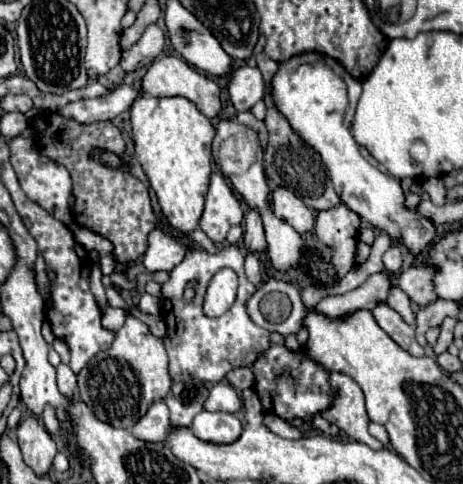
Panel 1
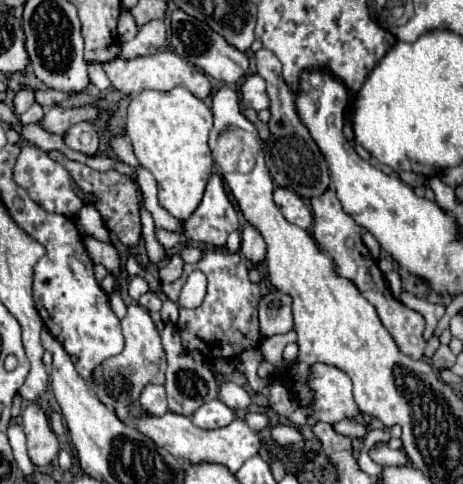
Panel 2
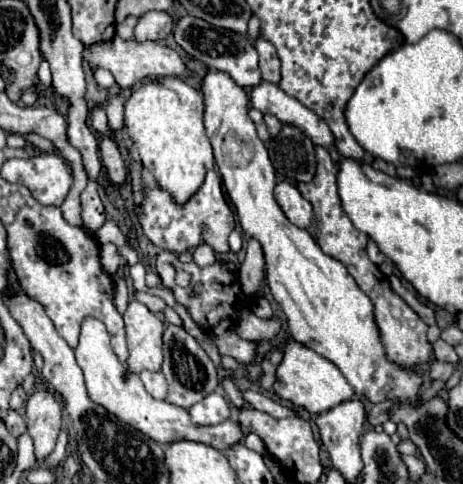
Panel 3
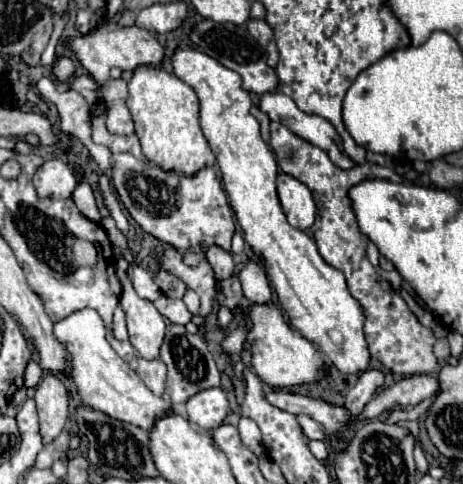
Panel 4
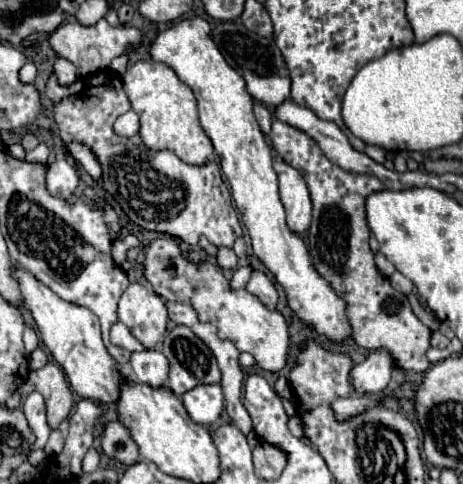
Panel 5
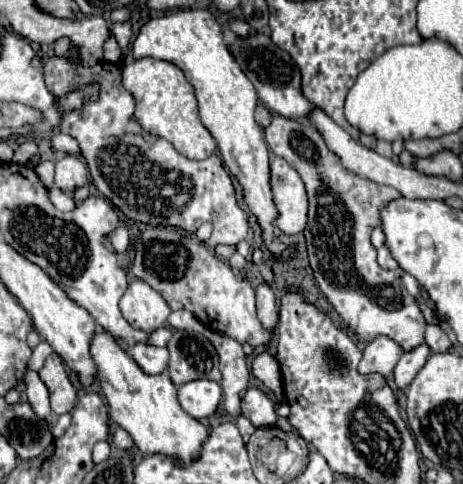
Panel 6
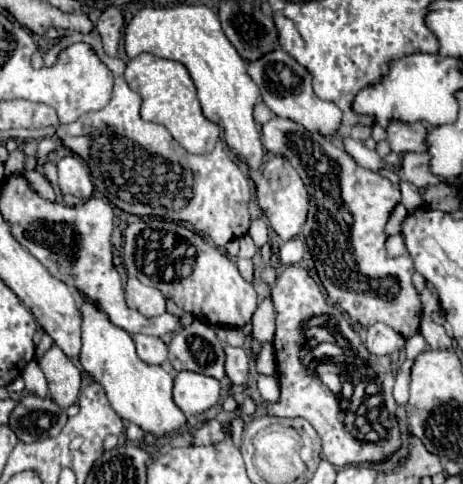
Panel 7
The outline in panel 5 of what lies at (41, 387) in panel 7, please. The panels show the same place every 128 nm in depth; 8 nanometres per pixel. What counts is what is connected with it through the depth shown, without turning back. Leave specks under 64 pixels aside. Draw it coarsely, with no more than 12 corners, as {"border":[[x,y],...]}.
{"border":[[28,394],[22,410],[38,436],[32,448],[44,448],[50,428],[44,396]]}

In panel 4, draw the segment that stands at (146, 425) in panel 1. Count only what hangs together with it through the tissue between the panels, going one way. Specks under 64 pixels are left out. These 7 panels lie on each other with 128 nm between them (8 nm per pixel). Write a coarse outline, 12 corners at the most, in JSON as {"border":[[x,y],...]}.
{"border":[[138,356],[136,372],[156,396],[166,386],[166,368],[160,358]]}

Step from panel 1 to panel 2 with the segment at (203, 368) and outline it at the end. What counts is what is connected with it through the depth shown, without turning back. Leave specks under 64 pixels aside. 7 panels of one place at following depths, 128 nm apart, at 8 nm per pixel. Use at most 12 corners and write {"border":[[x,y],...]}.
{"border":[[208,250],[162,284],[172,302],[192,270],[202,306],[178,330],[206,360],[258,346],[260,288],[238,254]]}

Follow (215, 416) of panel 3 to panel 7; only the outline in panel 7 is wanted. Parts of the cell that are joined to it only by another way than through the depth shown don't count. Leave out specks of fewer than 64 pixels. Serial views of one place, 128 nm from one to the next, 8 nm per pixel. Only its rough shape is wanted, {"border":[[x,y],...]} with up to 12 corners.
{"border":[[198,372],[174,376],[174,402],[202,414],[220,400],[220,382]]}

